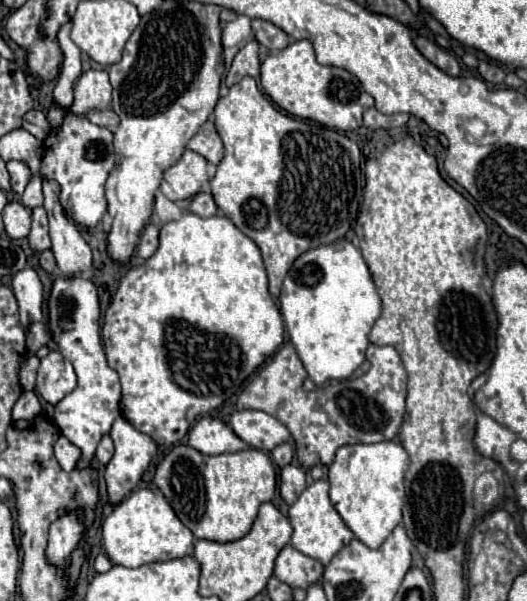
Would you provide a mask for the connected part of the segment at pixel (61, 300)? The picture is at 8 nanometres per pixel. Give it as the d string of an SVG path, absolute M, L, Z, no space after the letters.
M59 276L53 284L51 298L49 298L49 318L51 318L51 334L57 342L61 354L71 360L75 374L77 374L77 388L65 396L53 414L53 422L59 426L61 434L67 436L75 446L81 448L83 456L77 468L89 466L91 458L95 456L95 448L101 436L109 434L113 420L121 414L119 400L121 400L121 384L115 370L107 366L101 332L99 332L99 298L95 284L89 278L75 276Z

